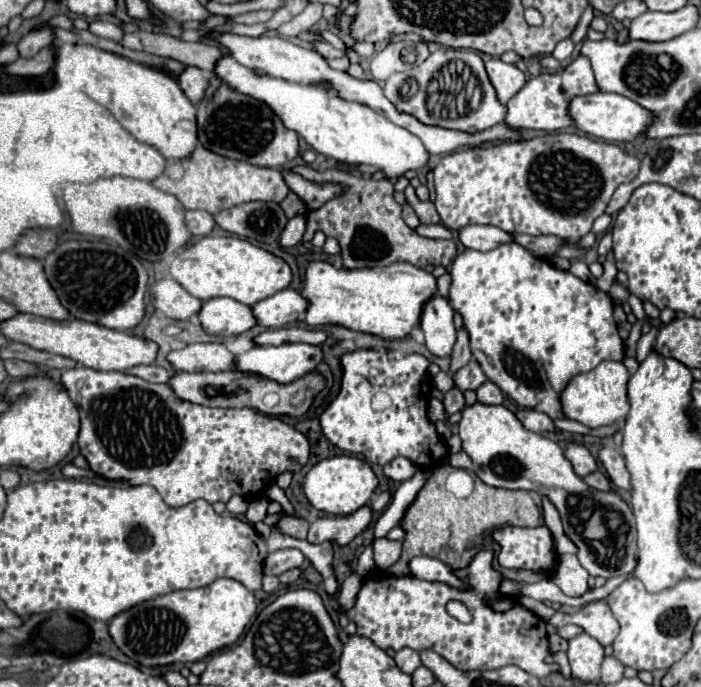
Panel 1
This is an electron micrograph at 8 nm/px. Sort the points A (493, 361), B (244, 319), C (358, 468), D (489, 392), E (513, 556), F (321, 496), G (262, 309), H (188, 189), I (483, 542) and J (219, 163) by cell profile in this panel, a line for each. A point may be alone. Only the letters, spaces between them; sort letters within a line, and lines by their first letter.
A
B
C F
D
E
G
H J
I

